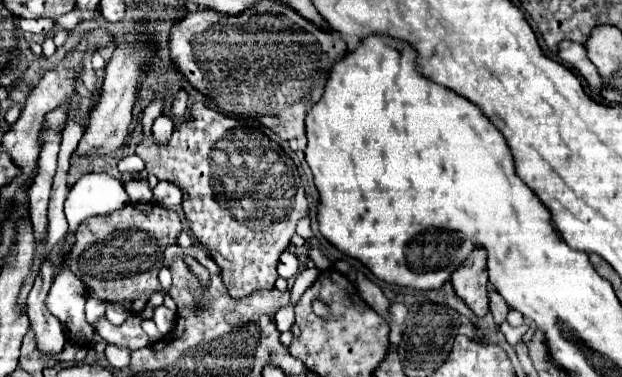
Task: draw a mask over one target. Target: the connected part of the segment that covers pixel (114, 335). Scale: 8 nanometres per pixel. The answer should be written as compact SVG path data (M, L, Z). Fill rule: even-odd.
M130 314L122 326L112 326L106 318L96 324L96 332L118 348L128 348L130 352L142 348L142 318L138 314Z

